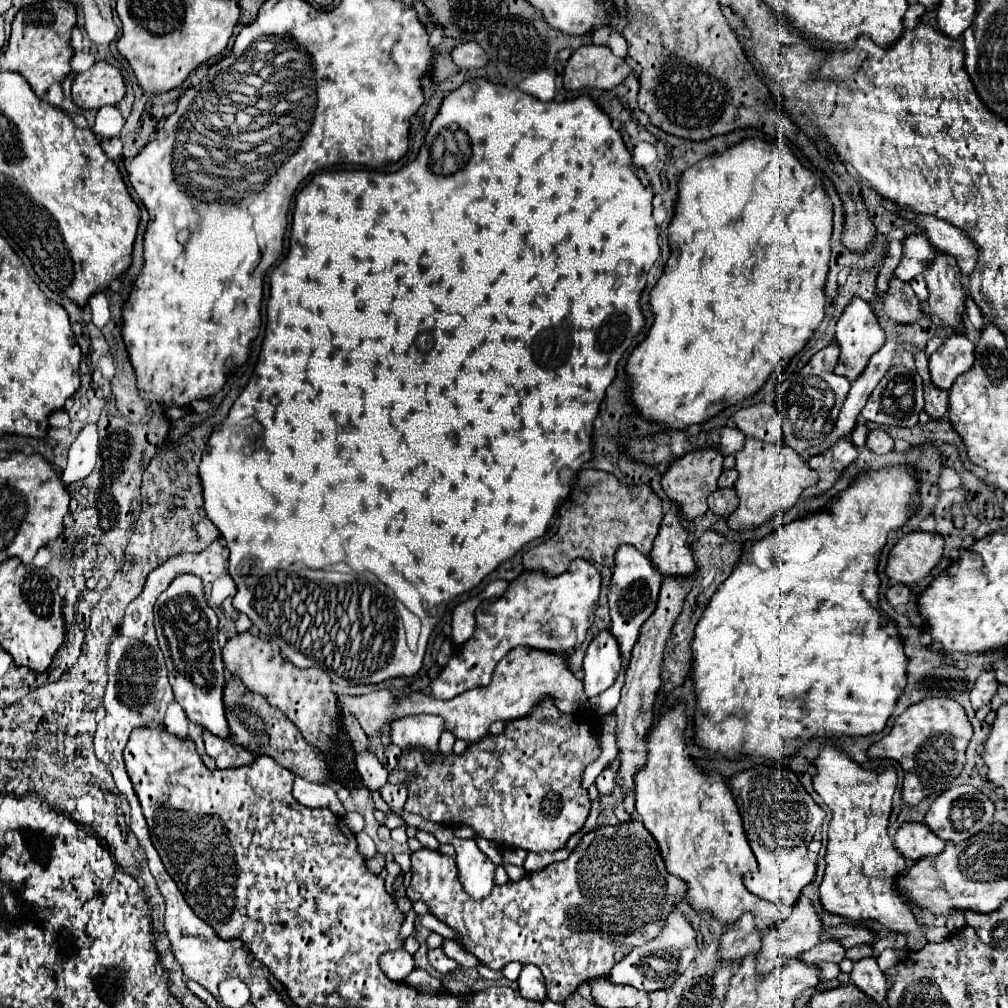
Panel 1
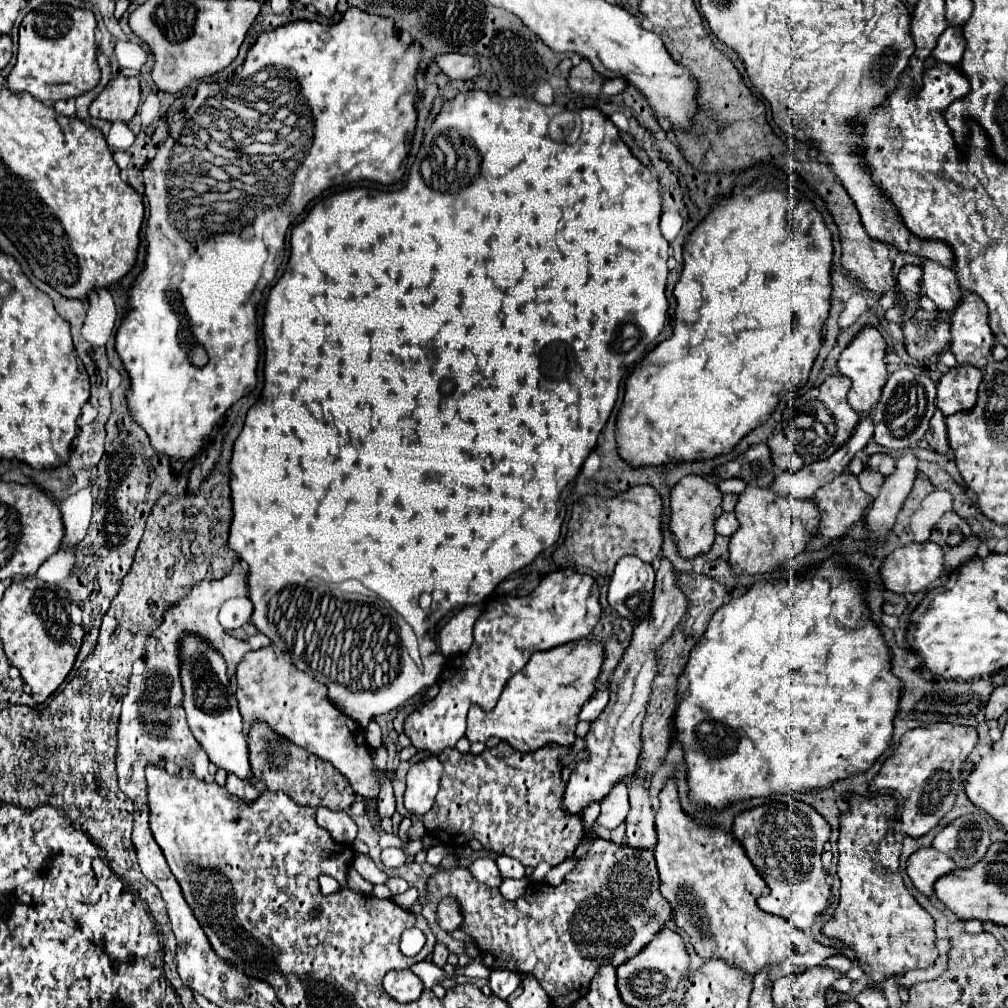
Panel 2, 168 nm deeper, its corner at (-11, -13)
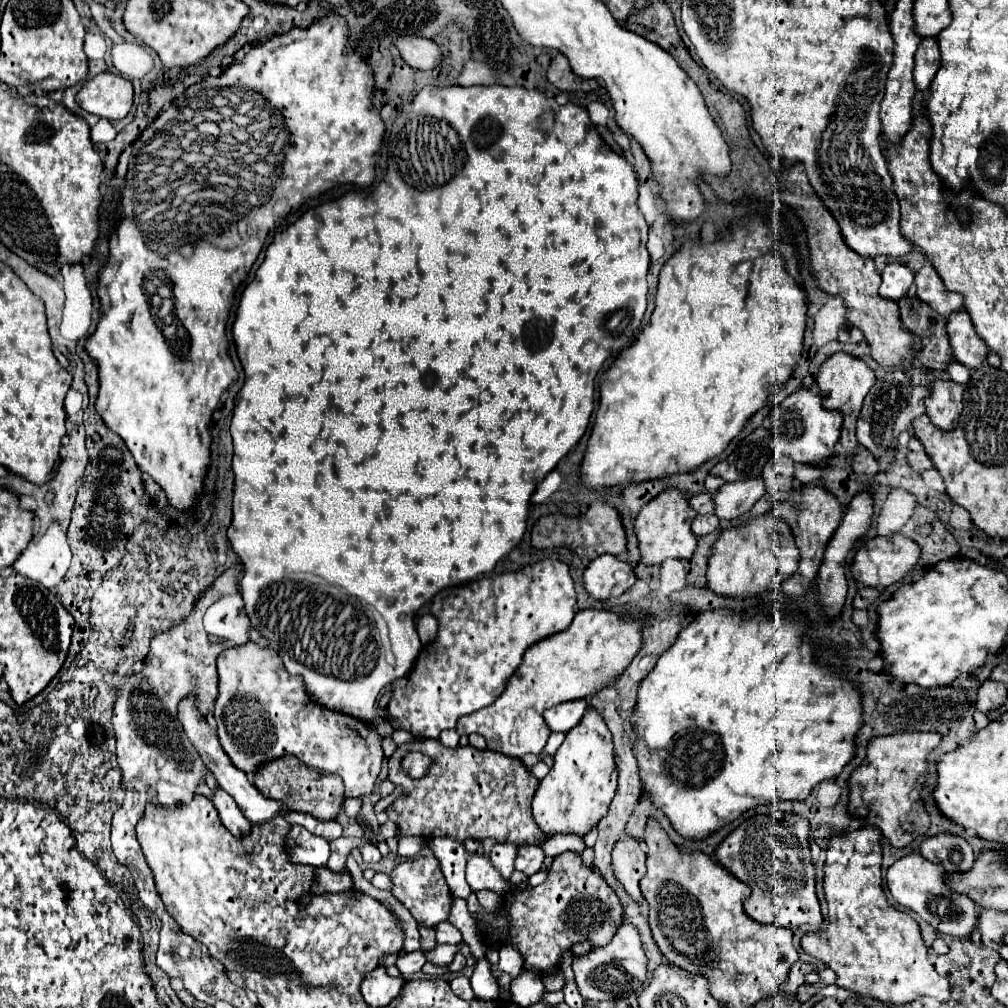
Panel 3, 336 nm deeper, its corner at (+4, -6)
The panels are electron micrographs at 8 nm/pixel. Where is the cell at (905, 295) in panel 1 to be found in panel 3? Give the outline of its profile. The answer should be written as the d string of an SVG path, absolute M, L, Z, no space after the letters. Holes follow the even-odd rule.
M904 297L898 305L904 327L918 335L924 345L924 349L918 353L918 363L924 369L944 371L948 363L954 361L946 335L946 319L916 297Z

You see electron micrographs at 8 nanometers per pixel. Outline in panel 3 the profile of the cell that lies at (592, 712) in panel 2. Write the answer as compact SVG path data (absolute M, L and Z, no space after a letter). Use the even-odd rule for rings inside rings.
M568 701L556 707L550 707L544 711L544 721L548 723L550 731L560 731L560 733L568 733L572 727L576 727L580 723L580 719L584 717L586 711L586 701Z

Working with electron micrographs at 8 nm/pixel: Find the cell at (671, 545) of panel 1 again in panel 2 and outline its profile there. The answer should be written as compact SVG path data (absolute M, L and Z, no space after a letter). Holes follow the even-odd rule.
M661 558L661 566L657 570L655 580L655 594L653 594L653 608L647 620L643 620L639 626L635 626L633 638L619 662L619 666L613 672L613 678L609 682L611 686L611 700L607 708L593 720L587 740L587 750L591 752L589 760L583 760L577 764L577 768L571 772L571 778L567 782L565 798L563 798L563 810L567 812L583 812L583 808L591 800L601 800L609 794L613 784L621 782L623 778L631 776L639 764L641 754L641 724L645 718L645 710L651 696L651 686L657 674L657 652L659 648L671 638L673 630L679 626L681 618L687 612L687 596L679 588L679 576L675 568L671 568L671 562L667 558Z

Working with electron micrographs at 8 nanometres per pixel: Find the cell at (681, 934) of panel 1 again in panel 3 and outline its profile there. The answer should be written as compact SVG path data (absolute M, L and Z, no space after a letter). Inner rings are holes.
M622 923L608 945L592 947L588 955L578 955L572 963L572 969L582 999L598 1003L598 1001L620 999L620 995L630 995L638 991L646 979L646 955L640 945L638 929L634 925Z

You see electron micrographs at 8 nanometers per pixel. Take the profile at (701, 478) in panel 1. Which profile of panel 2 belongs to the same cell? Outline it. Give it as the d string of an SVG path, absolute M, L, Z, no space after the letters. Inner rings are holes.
M685 476L671 490L671 522L669 528L675 534L679 554L685 558L695 558L709 552L715 538L715 520L723 514L721 508L723 494L717 484L709 482L705 476Z

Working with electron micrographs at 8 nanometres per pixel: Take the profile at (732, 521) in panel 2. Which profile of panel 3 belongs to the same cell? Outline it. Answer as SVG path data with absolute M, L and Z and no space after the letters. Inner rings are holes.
M696 515L696 519L692 521L692 533L696 537L708 535L718 529L718 523L720 523L720 519L716 519L716 515Z

